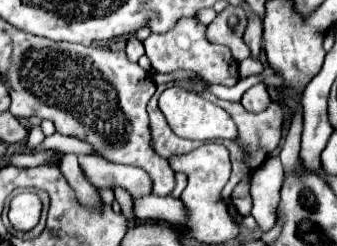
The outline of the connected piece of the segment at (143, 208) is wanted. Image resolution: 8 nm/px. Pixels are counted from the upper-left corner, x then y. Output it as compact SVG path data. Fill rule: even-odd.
M145 194L145 198L133 198L133 214L139 220L165 220L165 222L183 222L185 208L177 198Z

